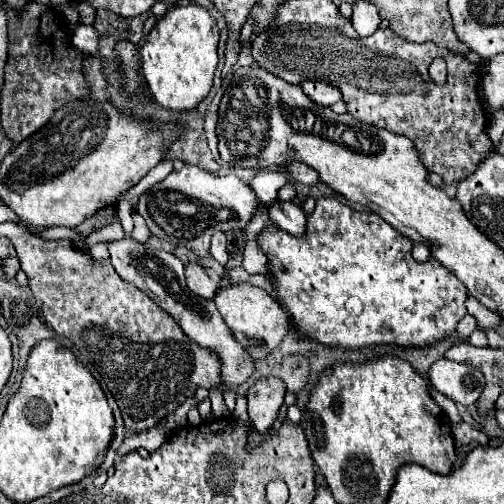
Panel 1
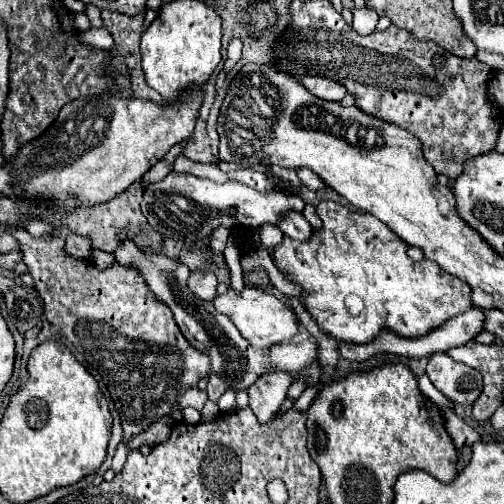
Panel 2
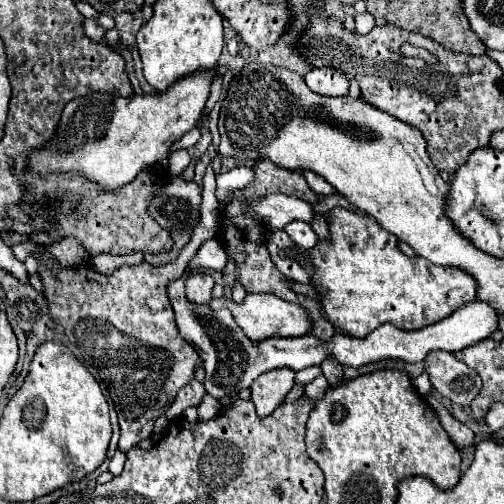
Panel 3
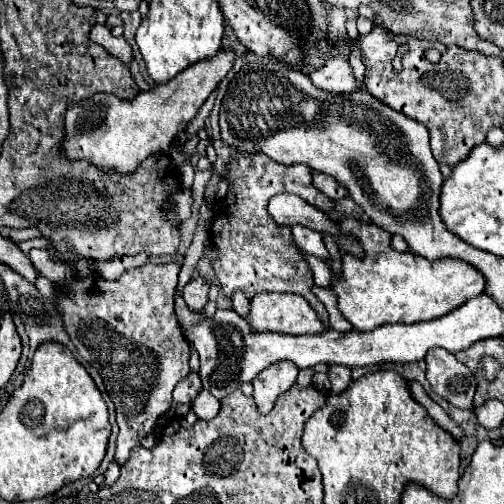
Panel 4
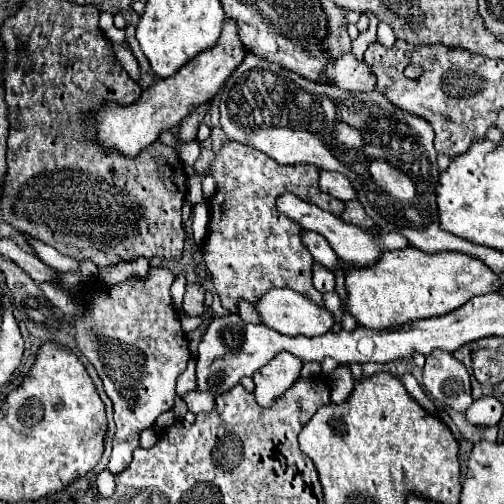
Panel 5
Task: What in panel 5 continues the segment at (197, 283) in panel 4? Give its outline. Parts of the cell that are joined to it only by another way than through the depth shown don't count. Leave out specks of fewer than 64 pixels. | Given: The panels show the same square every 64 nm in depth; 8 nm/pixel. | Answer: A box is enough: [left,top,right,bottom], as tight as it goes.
[184,282,206,316]

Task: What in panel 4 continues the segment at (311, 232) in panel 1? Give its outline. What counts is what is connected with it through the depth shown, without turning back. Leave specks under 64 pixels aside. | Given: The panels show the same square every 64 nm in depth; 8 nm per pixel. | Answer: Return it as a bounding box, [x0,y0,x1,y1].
[328,216,484,332]

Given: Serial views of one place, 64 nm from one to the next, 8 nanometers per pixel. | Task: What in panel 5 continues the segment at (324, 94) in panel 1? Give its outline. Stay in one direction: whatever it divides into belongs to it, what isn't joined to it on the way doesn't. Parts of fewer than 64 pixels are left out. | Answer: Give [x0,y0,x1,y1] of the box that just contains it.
[322,54,376,92]

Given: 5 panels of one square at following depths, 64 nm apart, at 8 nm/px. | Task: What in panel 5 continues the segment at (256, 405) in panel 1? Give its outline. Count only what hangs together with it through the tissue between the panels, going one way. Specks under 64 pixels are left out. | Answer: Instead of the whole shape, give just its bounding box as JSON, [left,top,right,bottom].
[252,354,302,408]

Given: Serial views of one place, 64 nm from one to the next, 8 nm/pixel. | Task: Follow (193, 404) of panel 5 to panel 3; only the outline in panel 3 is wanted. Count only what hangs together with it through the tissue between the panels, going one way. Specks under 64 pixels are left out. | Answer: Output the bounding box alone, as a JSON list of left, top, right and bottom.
[198,394,222,420]

